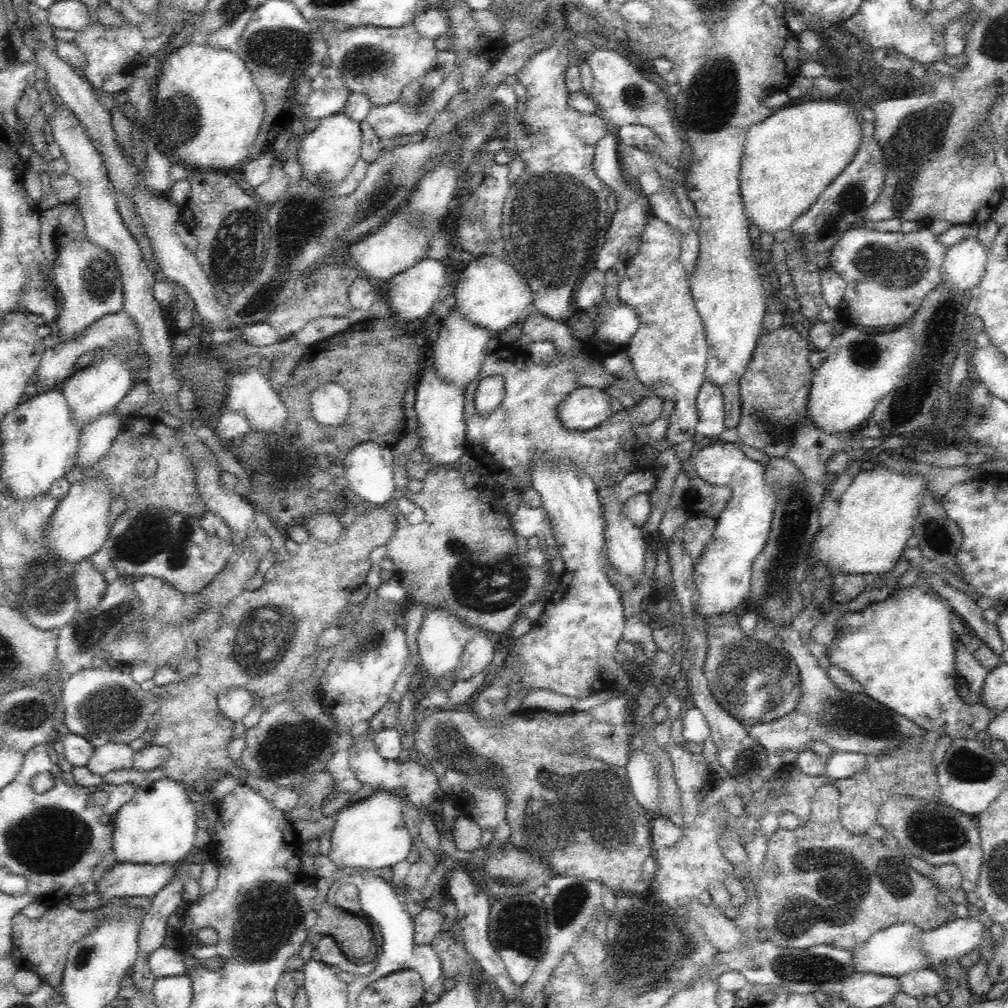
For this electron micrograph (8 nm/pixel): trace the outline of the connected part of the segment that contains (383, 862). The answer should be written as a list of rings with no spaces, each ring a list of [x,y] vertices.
[[[376,792],[370,798],[356,798],[354,802],[339,810],[335,815],[335,824],[330,831],[331,850],[328,854],[330,860],[338,866],[354,866],[354,868],[386,868],[394,866],[406,859],[412,850],[415,839],[409,834],[407,818],[402,814],[402,807],[408,803],[407,798],[398,798],[388,792]]]

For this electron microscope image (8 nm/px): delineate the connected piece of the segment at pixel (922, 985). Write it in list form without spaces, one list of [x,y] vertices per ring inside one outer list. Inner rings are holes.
[[[930,967],[914,970],[898,978],[901,992],[914,996],[916,999],[924,999],[926,996],[937,996],[945,987],[944,978],[938,976]]]

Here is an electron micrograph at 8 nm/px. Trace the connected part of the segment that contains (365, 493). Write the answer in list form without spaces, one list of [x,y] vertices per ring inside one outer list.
[[[372,441],[357,444],[342,460],[347,488],[369,503],[381,506],[387,503],[393,498],[393,492],[396,489],[392,460],[392,447],[382,447]]]

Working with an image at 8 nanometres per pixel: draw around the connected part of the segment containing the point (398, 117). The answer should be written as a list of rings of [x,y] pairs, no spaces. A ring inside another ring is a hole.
[[[455,65],[445,76],[442,85],[436,90],[424,104],[420,106],[412,106],[411,104],[404,104],[403,102],[390,102],[384,106],[370,106],[366,122],[374,129],[374,132],[382,138],[394,138],[394,136],[413,135],[428,128],[428,125],[436,118],[440,110],[444,110],[447,102],[454,97],[458,92],[461,92],[461,73],[458,65]]]

